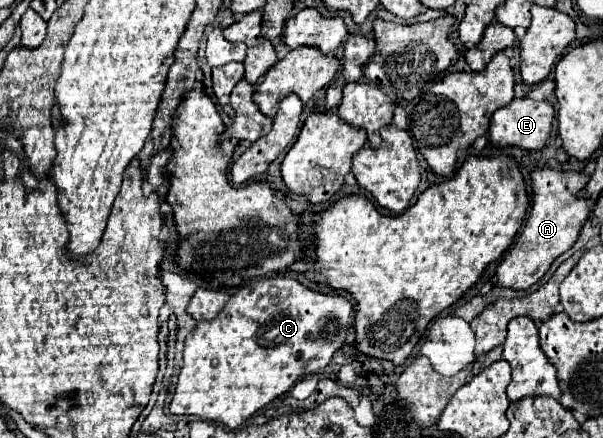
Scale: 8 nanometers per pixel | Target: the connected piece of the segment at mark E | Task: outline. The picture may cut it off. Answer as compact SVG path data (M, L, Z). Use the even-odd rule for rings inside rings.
M529 97L513 99L507 107L501 107L499 111L495 111L489 127L489 141L495 147L521 147L527 151L543 149L551 133L553 117L555 117L555 111L547 101L533 101Z

